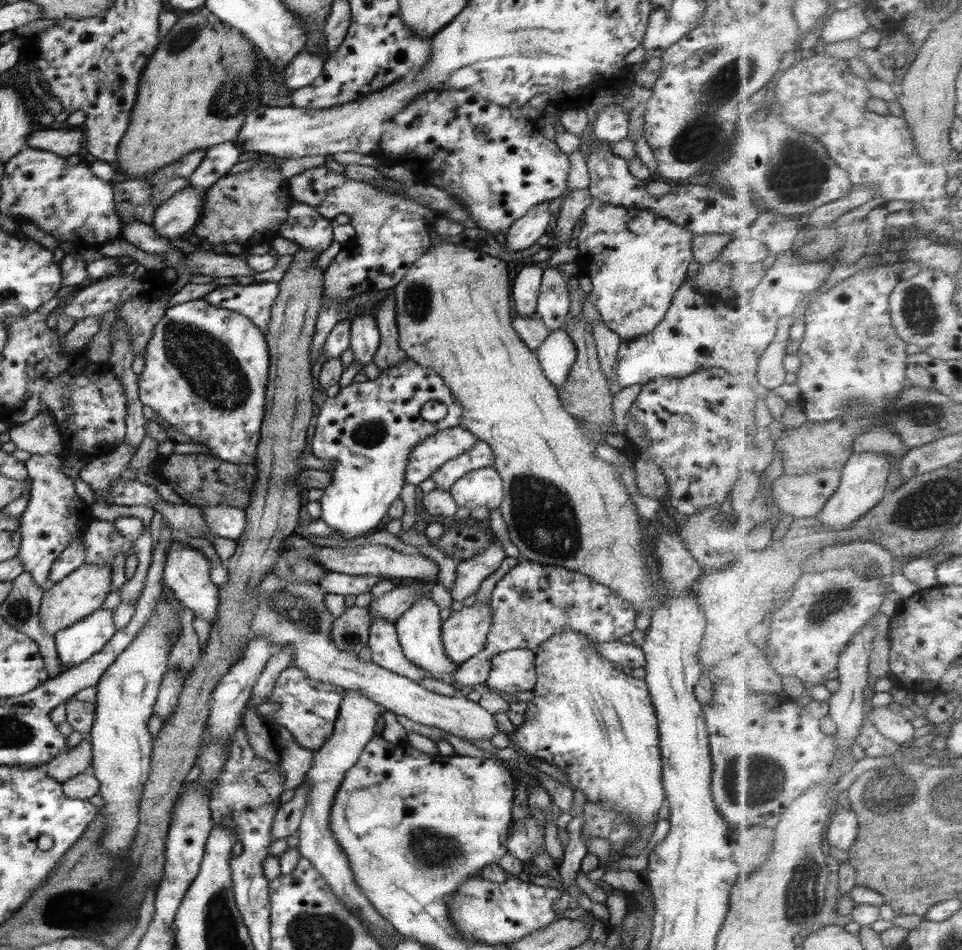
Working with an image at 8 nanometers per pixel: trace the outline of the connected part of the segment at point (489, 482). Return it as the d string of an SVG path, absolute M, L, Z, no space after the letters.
M493 466L467 472L448 492L459 507L466 506L470 510L486 506L491 512L504 501L503 480Z

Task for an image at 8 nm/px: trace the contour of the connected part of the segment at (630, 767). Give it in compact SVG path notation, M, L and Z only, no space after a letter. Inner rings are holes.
M567 629L538 646L534 660L537 680L531 691L533 697L523 713L524 723L515 726L508 739L516 751L526 751L564 772L569 787L584 792L590 802L602 802L628 816L634 828L628 841L628 848L632 848L640 840L640 832L650 828L650 824L656 824L656 813L662 808L666 796L661 777L663 759L658 745L658 720L645 681L632 677L629 671L615 670L612 662L595 652L593 644L598 643Z

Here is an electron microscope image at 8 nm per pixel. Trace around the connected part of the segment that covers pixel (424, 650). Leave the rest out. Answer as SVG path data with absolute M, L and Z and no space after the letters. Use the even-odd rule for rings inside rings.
M426 596L416 597L416 601L396 620L394 627L397 633L397 638L400 647L403 649L404 655L408 660L417 664L425 672L431 675L431 678L440 680L445 684L450 684L453 688L458 688L453 682L451 675L457 670L456 662L452 662L444 653L444 648L441 640L442 618L440 617L441 609L434 601Z

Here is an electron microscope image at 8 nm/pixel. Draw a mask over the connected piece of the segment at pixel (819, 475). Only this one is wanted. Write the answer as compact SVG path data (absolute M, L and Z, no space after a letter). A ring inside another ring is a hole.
M822 469L807 475L784 474L774 480L774 501L795 518L818 517L838 492L842 476L843 470L836 469Z

